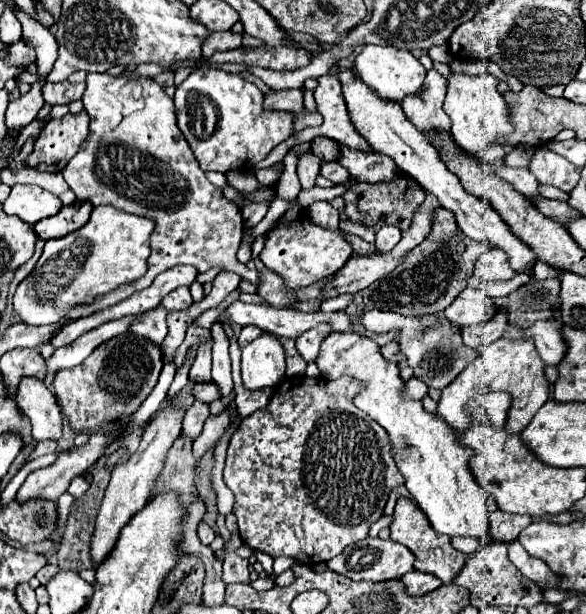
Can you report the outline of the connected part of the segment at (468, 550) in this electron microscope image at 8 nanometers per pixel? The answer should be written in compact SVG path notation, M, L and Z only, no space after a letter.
M454 537L452 539L452 547L462 551L462 553L466 553L466 555L472 555L472 553L478 551L480 541L476 541L474 537Z

